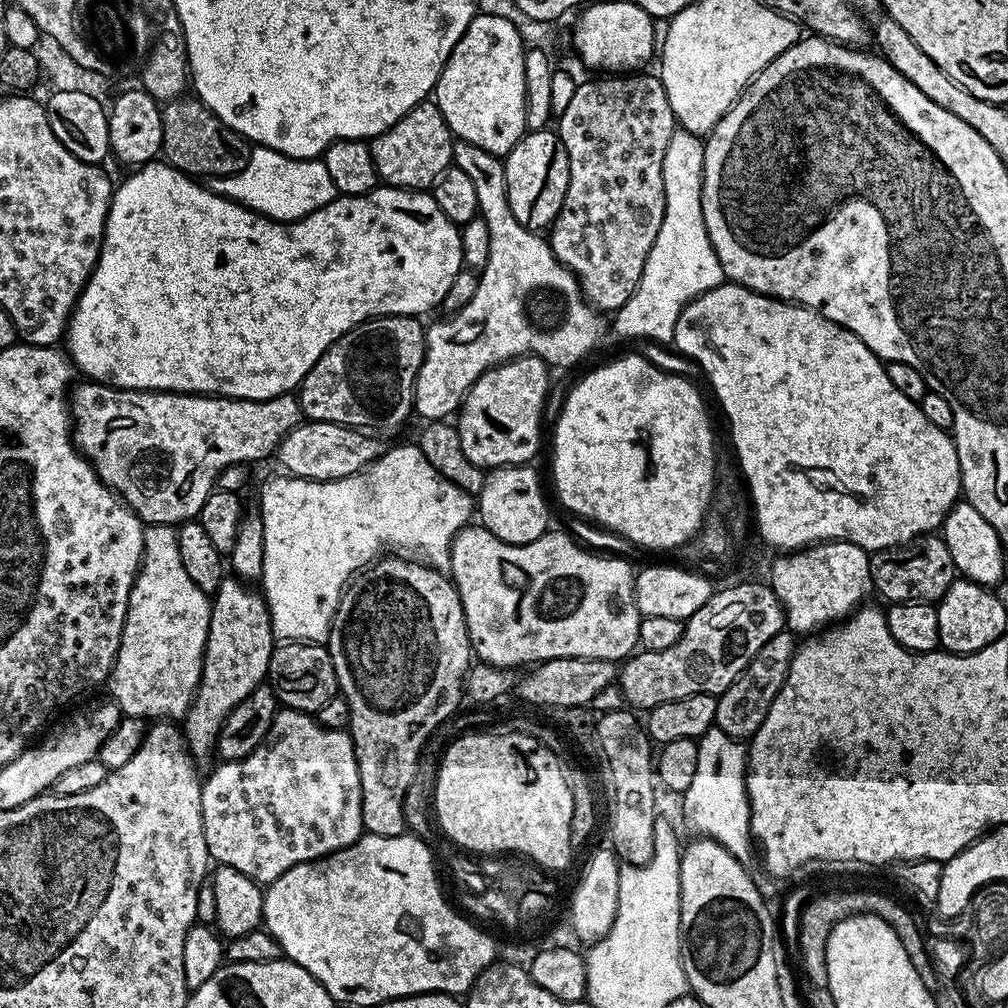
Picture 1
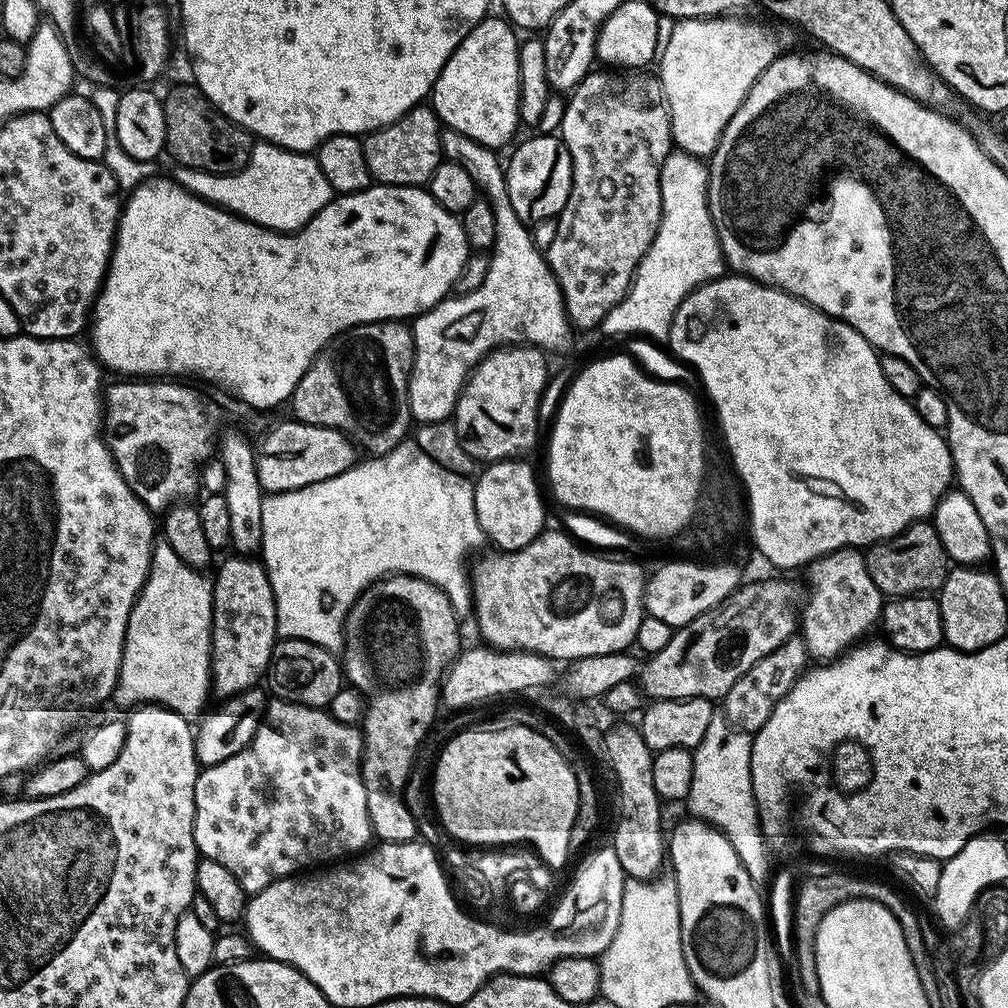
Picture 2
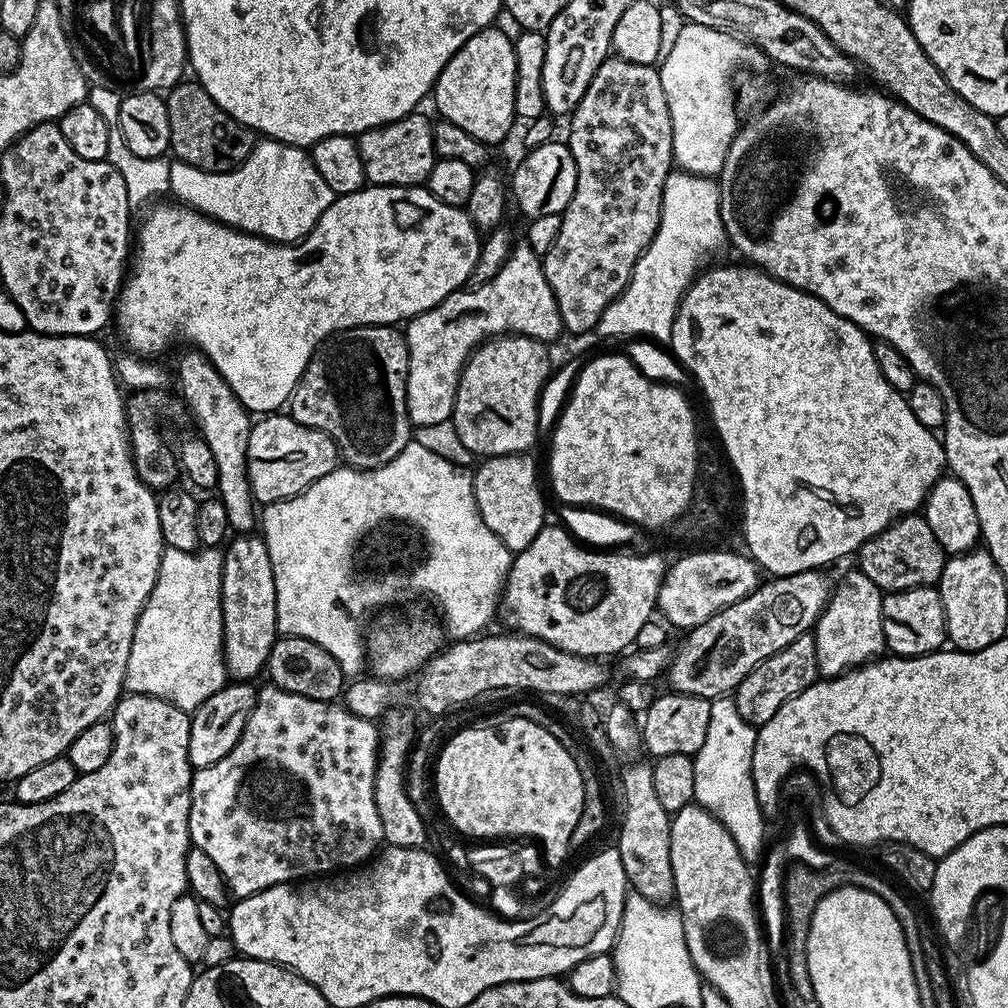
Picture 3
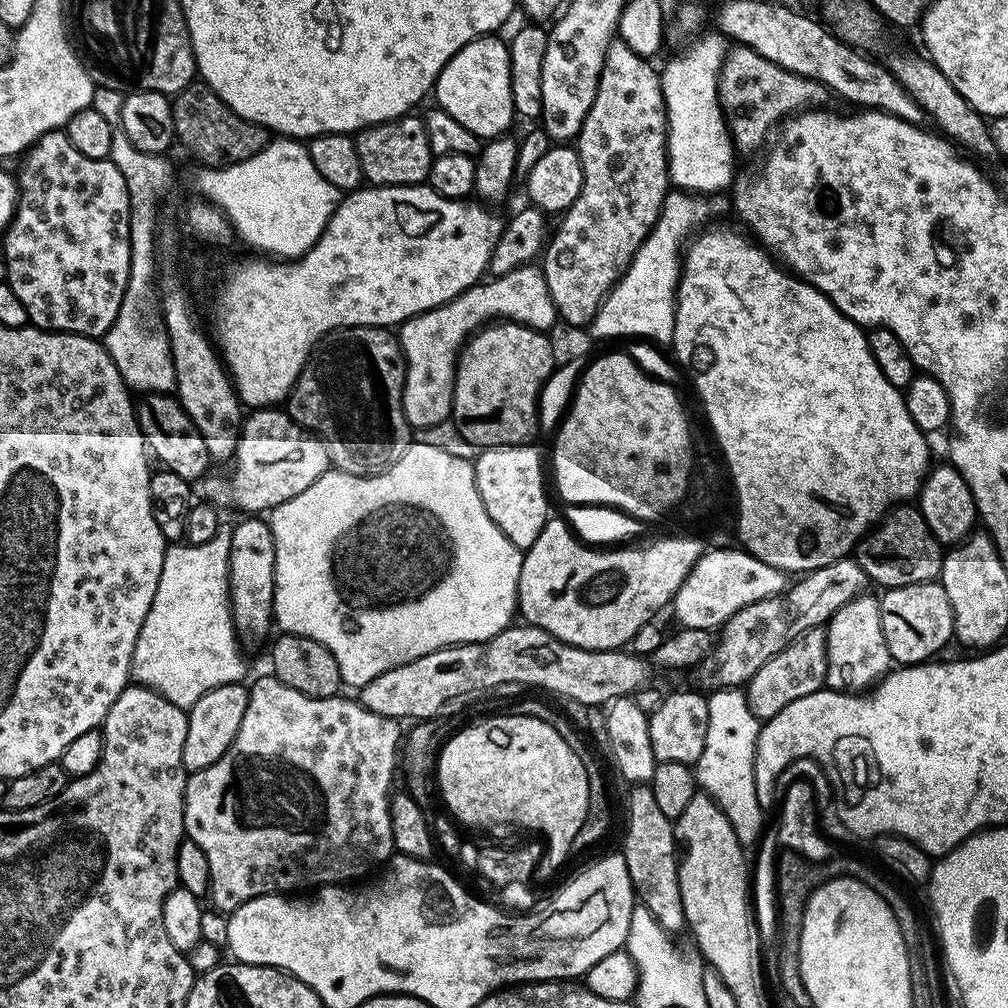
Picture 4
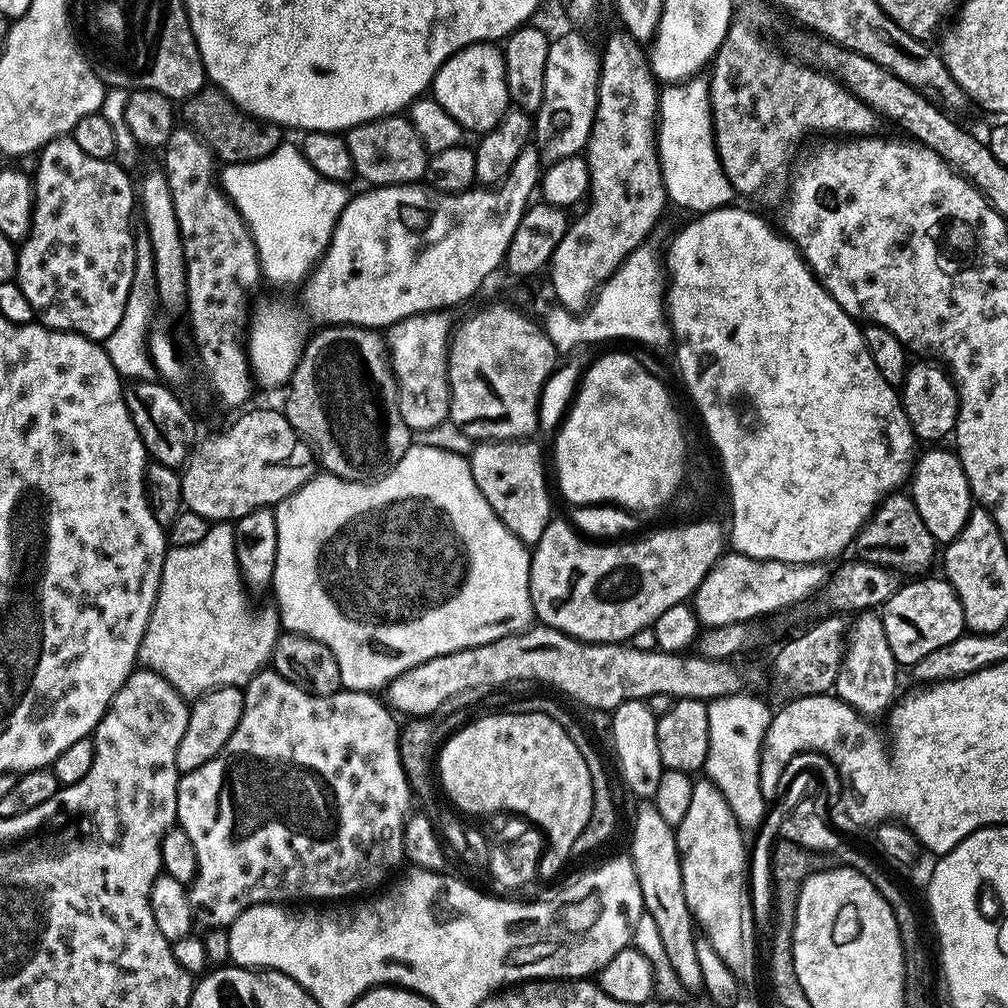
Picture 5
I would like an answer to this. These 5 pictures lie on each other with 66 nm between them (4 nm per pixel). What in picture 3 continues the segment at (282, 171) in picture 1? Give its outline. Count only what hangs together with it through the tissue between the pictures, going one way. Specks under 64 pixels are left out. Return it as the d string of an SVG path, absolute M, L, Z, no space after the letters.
M271 138L261 139L246 162L228 172L198 170L177 159L171 161L169 168L168 192L176 195L173 197L184 207L193 208L229 228L239 228L278 244L304 239L318 218L322 218L326 206L337 198L336 192L326 186L322 174L314 170L312 157L303 147Z

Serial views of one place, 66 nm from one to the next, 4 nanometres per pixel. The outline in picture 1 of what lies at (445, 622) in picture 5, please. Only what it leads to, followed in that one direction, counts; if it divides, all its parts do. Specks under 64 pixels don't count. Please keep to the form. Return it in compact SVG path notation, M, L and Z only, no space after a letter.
M412 442L412 444L402 444L398 448L389 447L387 451L385 451L383 456L380 456L374 463L369 466L369 468L365 468L363 472L355 472L353 476L347 476L346 478L342 478L341 480L301 480L299 478L293 478L287 474L279 474L280 476L272 476L268 481L265 482L264 485L260 488L260 508L258 508L258 514L262 518L262 522L264 523L264 574L262 577L262 585L264 584L264 588L262 587L262 595L264 600L268 603L268 613L270 614L270 622L272 623L272 634L273 637L277 641L280 642L324 642L328 639L328 631L330 630L330 626L332 625L332 619L334 618L334 614L338 610L338 602L340 601L340 595L344 593L344 589L348 587L350 581L353 579L354 574L359 573L361 570L368 567L369 564L373 563L381 555L380 547L385 544L388 547L388 550L391 550L395 555L402 556L406 560L418 560L428 565L430 568L438 568L441 570L447 569L452 562L452 540L456 535L460 533L460 529L465 527L469 523L468 520L473 519L474 516L474 500L471 495L468 495L462 489L454 484L454 482L450 482L446 479L446 477L440 475L438 470L431 465L431 463L427 460L426 454L421 450L419 443Z

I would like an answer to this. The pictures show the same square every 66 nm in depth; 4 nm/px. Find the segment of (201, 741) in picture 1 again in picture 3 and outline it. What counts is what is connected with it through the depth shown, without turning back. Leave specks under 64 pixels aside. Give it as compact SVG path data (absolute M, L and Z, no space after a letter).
M236 534L223 549L222 562L222 630L224 631L224 664L229 677L248 682L265 671L268 655L278 638L276 630L276 591L270 550L263 535Z

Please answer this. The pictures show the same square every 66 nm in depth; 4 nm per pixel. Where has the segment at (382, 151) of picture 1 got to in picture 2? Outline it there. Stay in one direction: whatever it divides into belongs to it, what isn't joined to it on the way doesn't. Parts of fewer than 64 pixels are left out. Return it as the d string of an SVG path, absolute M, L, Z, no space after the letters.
M428 106L411 108L393 124L363 137L366 166L377 184L398 184L401 186L424 186L442 163L440 133L442 125L435 112Z

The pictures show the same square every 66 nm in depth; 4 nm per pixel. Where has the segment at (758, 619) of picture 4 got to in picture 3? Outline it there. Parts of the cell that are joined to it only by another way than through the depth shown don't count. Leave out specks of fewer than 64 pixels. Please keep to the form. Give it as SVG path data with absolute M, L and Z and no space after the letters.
M820 570L768 578L746 598L716 612L706 622L691 629L680 645L675 645L666 669L667 687L673 692L705 696L708 700L735 693L742 678L766 658L778 654L794 638L815 629L820 611L828 605L830 583Z

